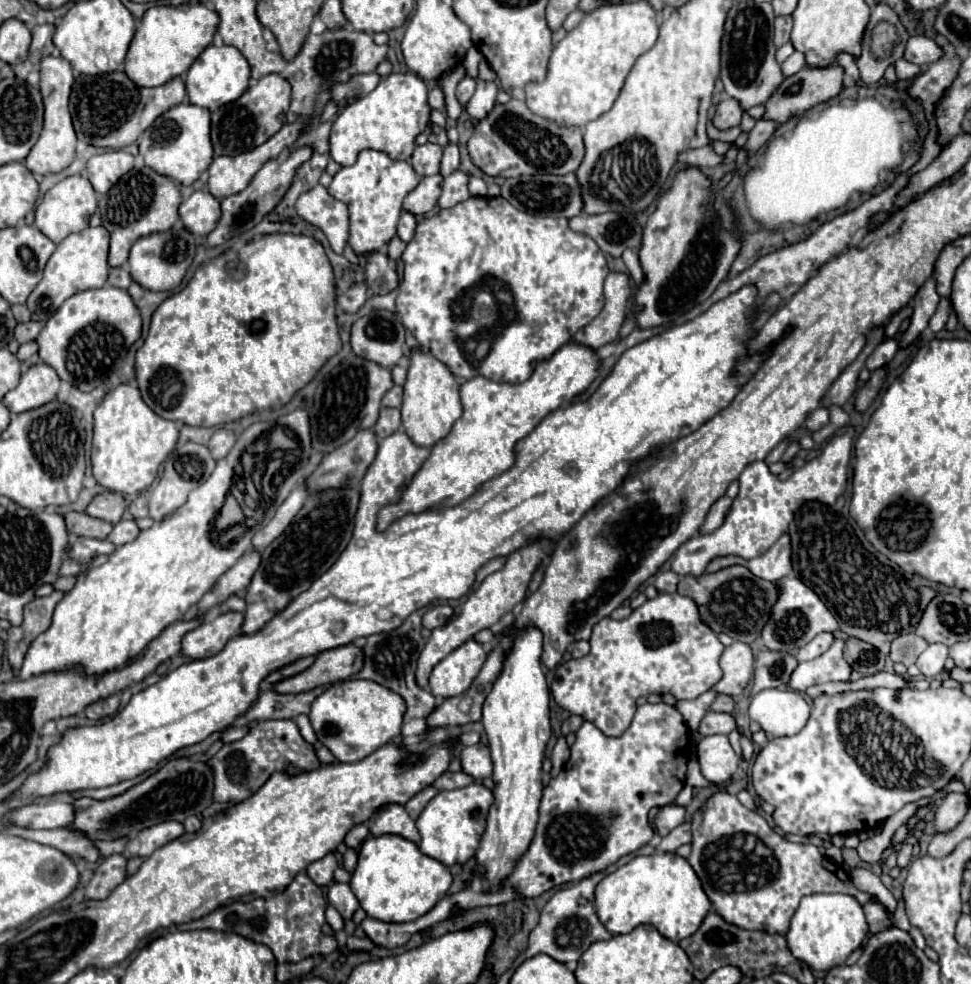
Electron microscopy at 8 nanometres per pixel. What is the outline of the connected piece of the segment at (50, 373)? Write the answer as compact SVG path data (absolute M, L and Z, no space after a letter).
M35 364L23 376L21 382L5 394L3 404L11 412L27 412L55 400L59 390L59 376L49 364Z

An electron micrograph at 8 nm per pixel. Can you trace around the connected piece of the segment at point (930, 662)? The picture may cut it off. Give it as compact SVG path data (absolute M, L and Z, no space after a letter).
M929 644L927 650L917 658L917 668L921 670L923 676L935 678L937 674L943 672L947 660L947 646L943 644Z

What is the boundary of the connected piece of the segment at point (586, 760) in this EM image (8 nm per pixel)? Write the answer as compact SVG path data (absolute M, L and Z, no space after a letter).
M659 702L659 704L643 704L637 708L635 716L633 716L633 722L631 726L621 734L621 736L605 736L595 724L591 722L583 722L581 728L577 730L577 738L575 738L575 744L571 746L571 756L567 760L567 764L563 766L563 772L559 772L559 776L551 778L551 782L543 788L543 798L541 798L541 806L539 806L539 822L537 822L537 828L535 828L535 836L527 848L527 852L515 862L515 868L513 872L505 878L505 884L509 884L519 898L535 898L535 896L541 896L543 892L555 888L555 886L561 886L561 884L567 884L567 882L575 882L575 880L583 880L595 872L601 872L605 870L607 866L615 864L621 856L629 854L629 852L635 852L639 848L643 848L653 836L653 828L649 826L649 820L647 820L647 814L651 808L655 806L667 806L667 804L675 804L675 798L677 794L683 790L685 786L685 772L687 772L687 752L691 752L691 748L687 750L689 746L689 730L687 730L687 724L683 722L683 716L675 710L675 706L669 706L665 702Z

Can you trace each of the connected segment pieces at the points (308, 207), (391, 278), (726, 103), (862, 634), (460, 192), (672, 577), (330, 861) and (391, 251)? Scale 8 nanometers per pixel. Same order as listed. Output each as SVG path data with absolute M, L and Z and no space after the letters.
M317 184L315 188L299 196L295 210L303 220L321 228L329 238L331 248L337 254L343 254L343 248L349 238L349 216L347 206L343 202L335 200L327 192L327 188Z
M371 252L367 256L367 264L365 264L365 284L375 292L375 294L387 294L391 290L397 288L399 278L395 268L391 266L387 254L381 252Z
M723 98L721 104L717 106L713 124L719 130L725 130L725 128L731 128L731 126L739 126L741 116L743 116L743 108L739 106L739 102L735 98Z
M817 500L805 502L789 526L793 546L793 568L811 586L827 608L835 614L841 632L871 642L889 654L889 644L905 626L917 626L923 610L935 598L935 590L907 576L887 556L877 552L853 522L849 524L841 512Z
M453 172L443 180L443 194L439 198L441 208L451 208L463 200L467 200L471 194L467 190L469 176L465 172Z
M671 570L659 572L657 580L655 580L655 588L659 592L675 592L677 590L677 582L679 582L679 576L675 572L671 572Z
M327 854L325 858L315 860L311 866L307 866L307 874L317 886L325 886L333 882L335 868L337 868L337 858L333 854Z
M395 236L389 244L387 244L387 254L389 254L389 258L391 260L399 260L401 258L401 254L403 254L403 250L405 250L405 242L399 238L399 236Z

